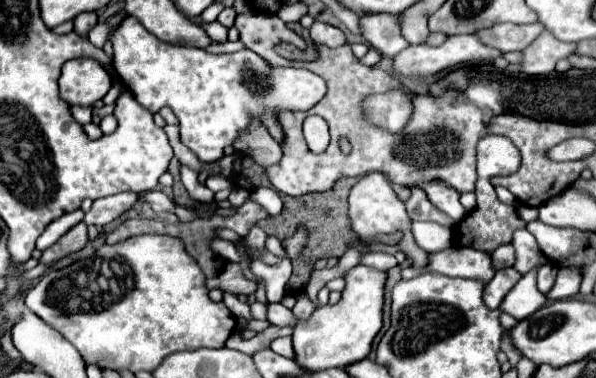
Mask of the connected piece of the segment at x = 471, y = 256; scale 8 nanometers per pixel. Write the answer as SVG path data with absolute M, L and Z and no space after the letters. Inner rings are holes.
M459 246L431 254L429 264L423 270L411 266L403 268L401 278L413 278L421 272L439 272L451 278L471 278L483 284L491 282L491 278L495 276L495 268L489 254L483 254L473 248L459 248Z

